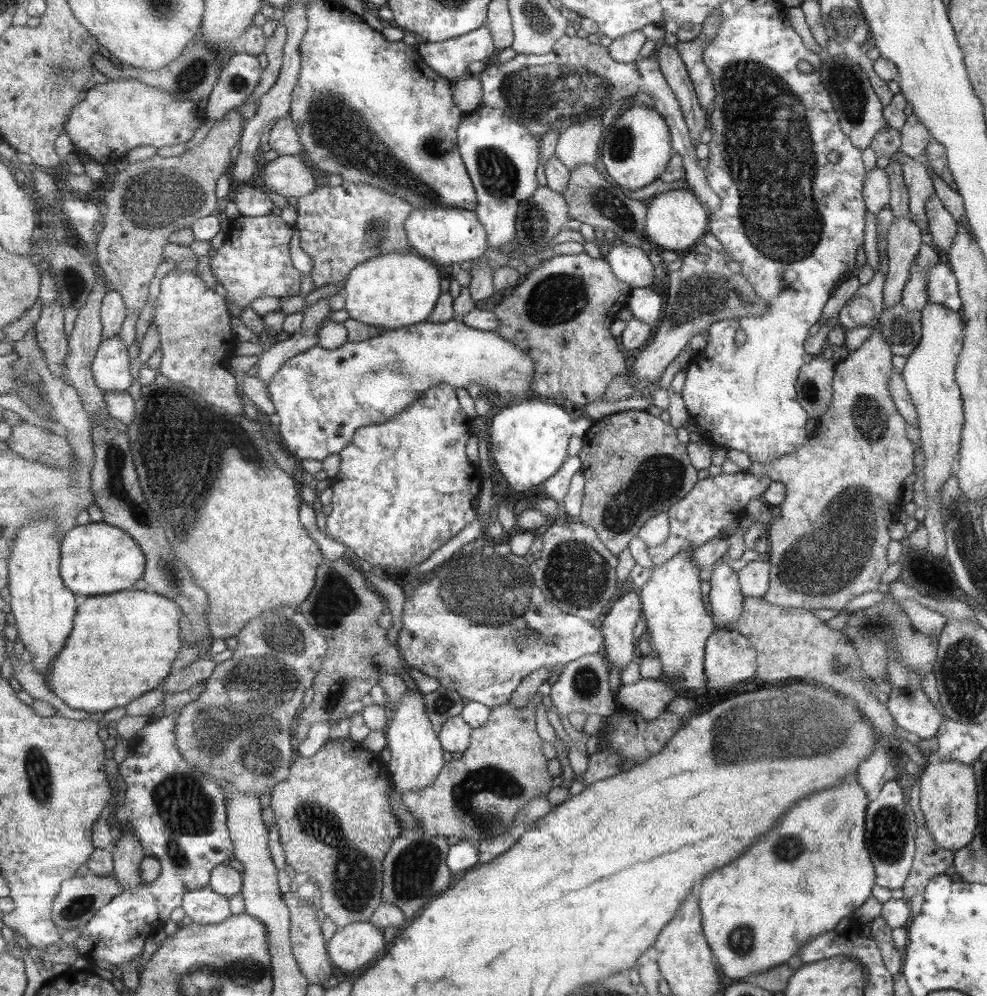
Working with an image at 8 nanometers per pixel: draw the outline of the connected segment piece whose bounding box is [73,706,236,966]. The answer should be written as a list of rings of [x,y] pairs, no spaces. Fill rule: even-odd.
[[[178,706],[167,717],[151,717],[149,724],[129,740],[130,752],[119,765],[123,802],[115,808],[113,821],[116,825],[130,824],[132,832],[143,845],[146,856],[162,862],[162,874],[155,880],[155,884],[143,886],[148,885],[143,883],[137,890],[116,896],[109,904],[101,907],[90,923],[82,929],[82,935],[73,943],[90,965],[95,960],[104,960],[119,966],[135,960],[135,956],[143,952],[145,940],[161,930],[163,924],[171,918],[173,910],[182,906],[184,896],[193,890],[210,886],[213,870],[234,856],[236,848],[230,835],[228,807],[221,787],[217,781],[207,779],[193,765],[189,765],[177,749],[176,718],[183,709],[184,706]]]

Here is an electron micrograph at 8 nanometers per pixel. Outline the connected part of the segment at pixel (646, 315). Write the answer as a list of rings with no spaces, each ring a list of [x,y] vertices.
[[[633,288],[627,297],[626,308],[631,312],[632,319],[641,321],[649,326],[659,318],[663,302],[657,293],[649,288]]]

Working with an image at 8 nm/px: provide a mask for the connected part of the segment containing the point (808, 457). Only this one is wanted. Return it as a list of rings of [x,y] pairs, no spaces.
[[[871,328],[872,335],[860,346],[857,350],[848,353],[845,359],[837,363],[836,374],[833,376],[833,398],[830,407],[825,414],[817,420],[817,426],[810,434],[809,440],[798,447],[794,452],[784,454],[779,458],[774,458],[769,462],[751,462],[747,472],[757,477],[765,477],[770,481],[780,481],[785,487],[785,498],[783,502],[778,505],[780,508],[777,517],[771,518],[767,524],[767,560],[770,566],[768,572],[768,589],[761,597],[772,605],[779,605],[780,607],[790,608],[806,608],[817,610],[820,608],[828,608],[833,610],[840,610],[853,598],[859,596],[863,592],[876,590],[879,584],[879,578],[883,574],[883,570],[887,568],[887,544],[889,544],[889,532],[887,526],[897,518],[897,512],[902,510],[901,504],[901,482],[913,472],[913,455],[916,454],[917,449],[905,437],[904,417],[900,415],[900,411],[895,408],[895,401],[891,398],[887,385],[889,385],[889,377],[893,372],[891,366],[891,354],[889,347],[884,343],[882,334],[878,329]]]

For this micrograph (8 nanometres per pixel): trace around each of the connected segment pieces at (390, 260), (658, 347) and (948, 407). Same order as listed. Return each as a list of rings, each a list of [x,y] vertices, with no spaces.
[[[391,253],[367,261],[351,272],[342,294],[350,319],[365,325],[397,330],[429,321],[443,288],[443,269],[417,253]]]
[[[703,243],[697,244],[697,247],[689,249],[685,257],[681,260],[681,267],[677,272],[666,273],[668,276],[669,286],[667,286],[667,300],[664,303],[663,318],[656,329],[652,341],[633,354],[633,378],[635,380],[647,380],[650,384],[657,384],[657,380],[663,372],[663,368],[683,350],[683,346],[699,332],[708,330],[710,325],[718,321],[729,321],[729,319],[743,319],[744,317],[757,317],[767,311],[765,301],[762,301],[756,292],[747,284],[745,277],[740,273],[733,274],[726,266],[727,259],[721,254],[707,248]]]
[[[935,301],[925,304],[920,311],[920,343],[911,354],[906,356],[901,377],[909,393],[911,402],[917,411],[918,430],[925,462],[923,463],[923,488],[927,495],[923,526],[928,534],[926,549],[931,556],[943,558],[946,551],[946,539],[938,511],[938,488],[950,475],[949,467],[953,454],[960,448],[961,431],[964,428],[964,405],[960,388],[955,380],[956,364],[962,351],[965,324],[959,314],[941,306]]]

